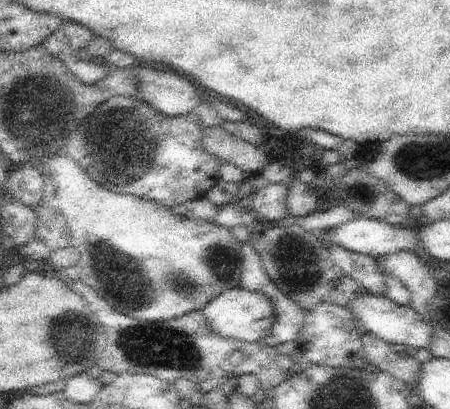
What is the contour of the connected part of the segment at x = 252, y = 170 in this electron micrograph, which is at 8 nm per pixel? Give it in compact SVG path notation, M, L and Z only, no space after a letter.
M222 126L203 127L202 145L221 163L230 162L248 174L258 174L271 161L264 148L228 133Z

